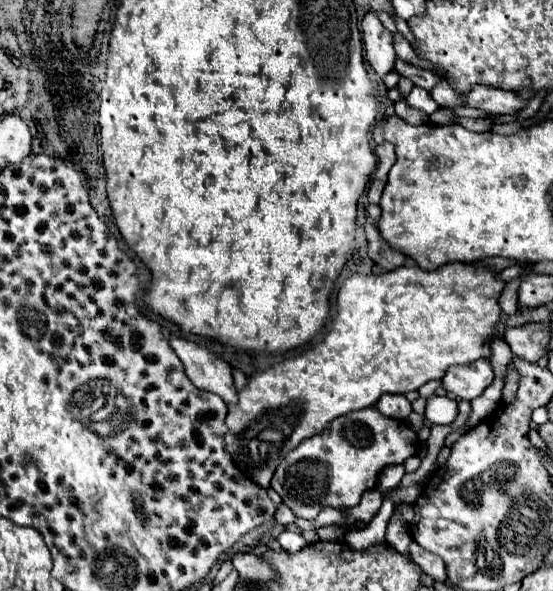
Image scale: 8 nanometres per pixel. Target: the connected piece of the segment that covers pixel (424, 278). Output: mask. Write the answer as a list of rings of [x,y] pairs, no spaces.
[[[448,264],[432,272],[418,266],[400,266],[384,274],[350,276],[338,292],[338,316],[324,342],[318,342],[318,346],[296,358],[254,374],[248,386],[238,394],[238,404],[228,406],[226,450],[244,474],[262,488],[268,488],[276,466],[286,454],[304,438],[318,434],[318,430],[334,418],[374,406],[382,394],[418,390],[428,380],[442,378],[448,366],[490,358],[488,342],[498,334],[496,326],[502,312],[498,300],[504,286],[496,270],[480,264]]]

